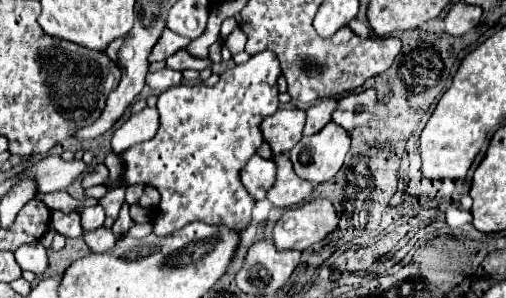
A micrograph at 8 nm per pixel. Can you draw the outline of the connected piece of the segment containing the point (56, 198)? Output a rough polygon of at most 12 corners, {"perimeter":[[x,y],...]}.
{"perimeter":[[66,191],[49,194],[38,193],[42,200],[52,211],[65,214],[78,207],[98,204],[90,197],[76,200]]}

